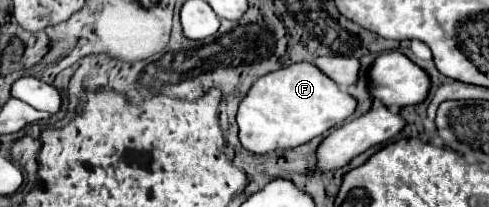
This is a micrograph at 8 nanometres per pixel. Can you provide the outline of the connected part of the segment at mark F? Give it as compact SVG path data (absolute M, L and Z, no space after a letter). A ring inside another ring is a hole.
M299 62L259 78L239 104L237 124L243 148L255 154L265 154L277 148L295 148L307 144L315 136L339 126L355 112L357 100L343 92L315 64Z

